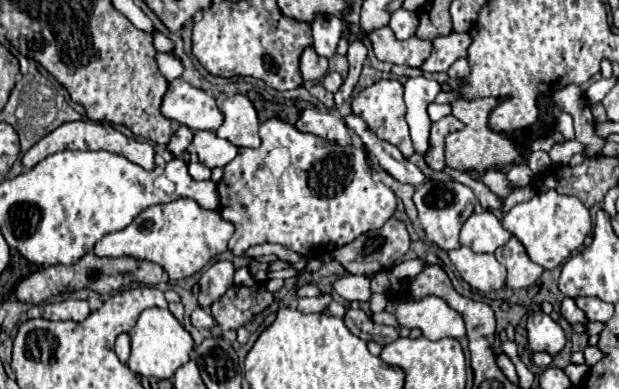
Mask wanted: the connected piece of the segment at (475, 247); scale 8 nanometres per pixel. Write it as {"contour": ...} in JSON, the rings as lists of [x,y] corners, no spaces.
{"contour":[[[492,211],[472,213],[460,231],[460,245],[470,247],[476,253],[494,253],[504,245],[512,233],[502,227],[498,217]]]}

